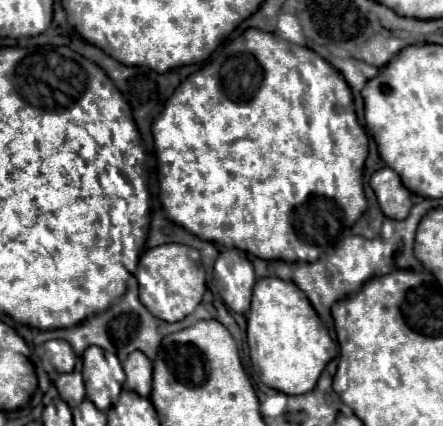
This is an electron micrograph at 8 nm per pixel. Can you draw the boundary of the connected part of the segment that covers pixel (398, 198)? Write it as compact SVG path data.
M390 167L376 171L370 179L370 187L374 189L380 209L390 219L406 219L412 209L410 191L398 179L398 173Z

